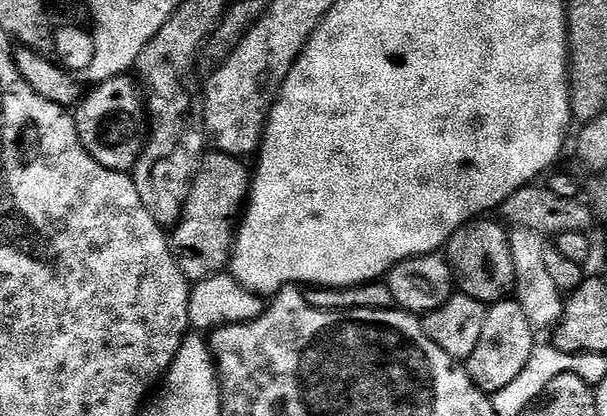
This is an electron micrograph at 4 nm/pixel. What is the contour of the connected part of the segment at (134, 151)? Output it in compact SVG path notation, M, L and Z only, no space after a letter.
M130 74L117 76L103 84L93 85L87 92L90 93L83 98L82 105L72 112L82 144L88 150L88 154L92 154L96 162L100 162L100 166L113 172L129 173L136 166L148 139L148 104L139 81Z

